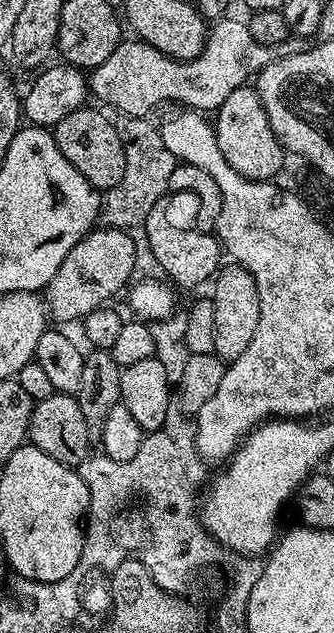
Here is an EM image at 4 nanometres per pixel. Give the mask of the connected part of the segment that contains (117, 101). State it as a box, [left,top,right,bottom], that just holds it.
[88,17,306,117]

